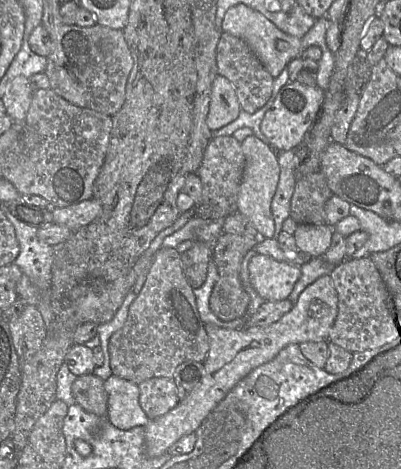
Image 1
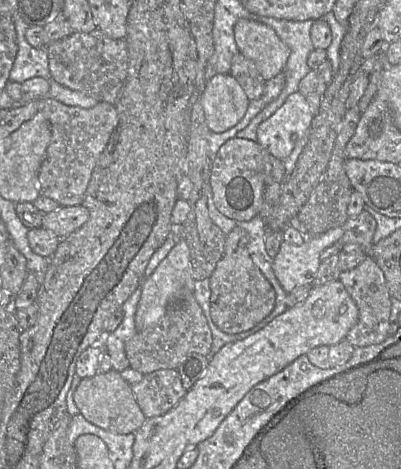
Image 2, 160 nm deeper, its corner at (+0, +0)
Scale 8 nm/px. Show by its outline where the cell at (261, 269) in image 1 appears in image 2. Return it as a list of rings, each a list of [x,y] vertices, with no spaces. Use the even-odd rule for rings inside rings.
[[[343,227],[306,238],[302,245],[283,241],[273,258],[273,270],[282,288],[291,293],[302,286],[312,286],[321,263],[321,253],[343,236]]]

